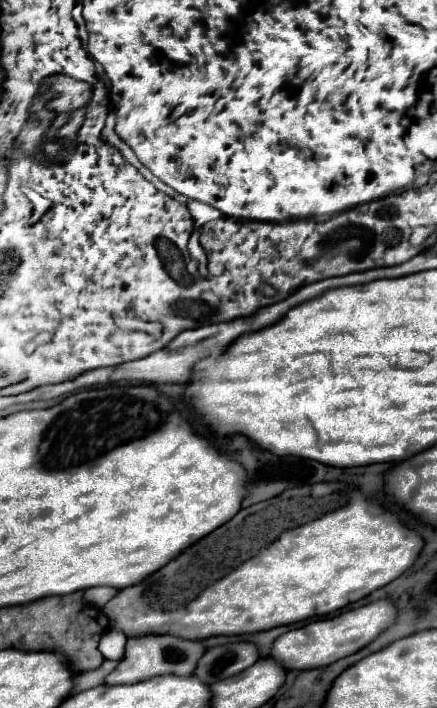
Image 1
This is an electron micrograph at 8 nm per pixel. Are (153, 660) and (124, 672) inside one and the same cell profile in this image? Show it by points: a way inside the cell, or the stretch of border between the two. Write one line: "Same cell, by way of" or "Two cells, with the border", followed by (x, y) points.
Same cell, by way of (154, 663)

